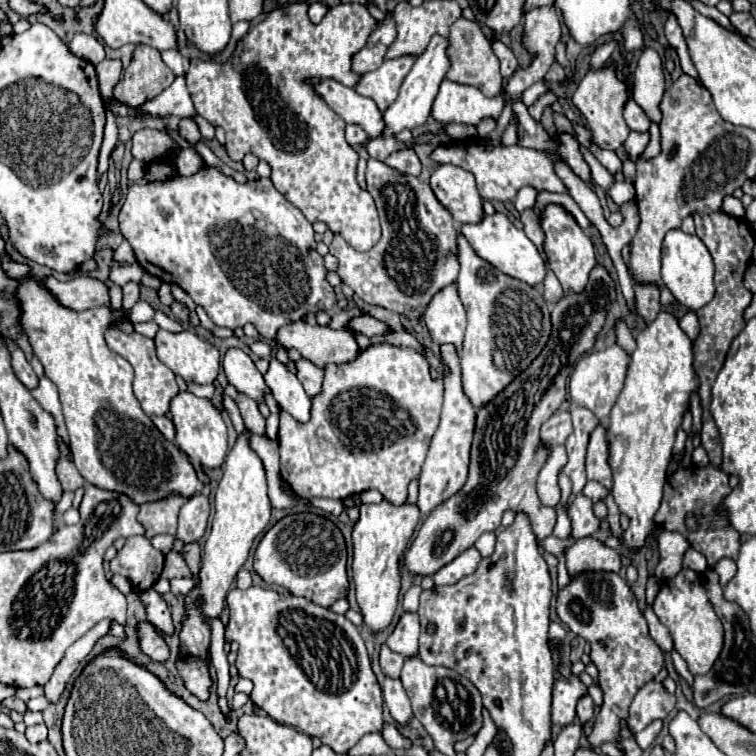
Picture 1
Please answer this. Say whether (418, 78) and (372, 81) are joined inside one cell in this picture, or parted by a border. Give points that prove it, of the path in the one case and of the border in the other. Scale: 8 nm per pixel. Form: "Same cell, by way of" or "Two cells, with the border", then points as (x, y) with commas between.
Two cells, with the border (383, 113), (398, 97), (400, 86), (402, 86), (402, 82), (410, 73), (417, 57)

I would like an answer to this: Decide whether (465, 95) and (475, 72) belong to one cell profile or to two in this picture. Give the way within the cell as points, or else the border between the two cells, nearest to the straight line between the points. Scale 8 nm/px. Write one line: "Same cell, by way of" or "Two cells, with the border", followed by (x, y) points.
Two cells, with the border (445, 79), (458, 82), (458, 84), (475, 86), (484, 96), (489, 96), (490, 98), (504, 94)

